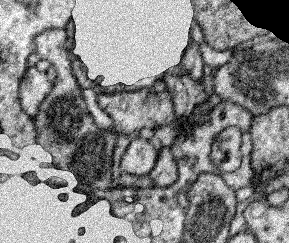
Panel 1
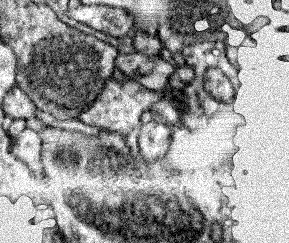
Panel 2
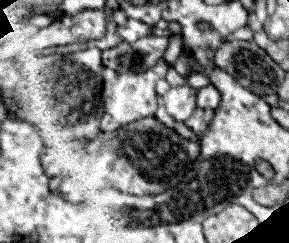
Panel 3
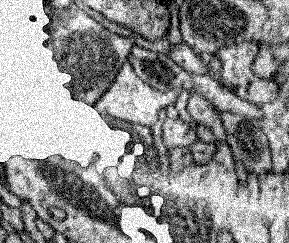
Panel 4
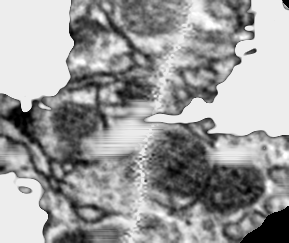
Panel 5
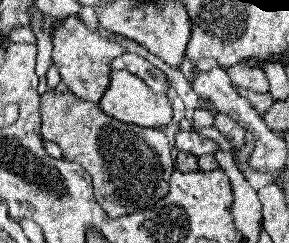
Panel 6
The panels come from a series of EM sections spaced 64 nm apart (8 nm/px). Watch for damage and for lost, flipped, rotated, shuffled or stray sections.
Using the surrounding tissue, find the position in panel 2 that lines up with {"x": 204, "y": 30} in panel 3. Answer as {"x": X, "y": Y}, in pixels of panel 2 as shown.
{"x": 216, "y": 85}

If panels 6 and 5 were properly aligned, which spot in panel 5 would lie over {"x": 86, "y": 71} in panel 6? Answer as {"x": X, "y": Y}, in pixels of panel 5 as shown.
{"x": 76, "y": 134}

